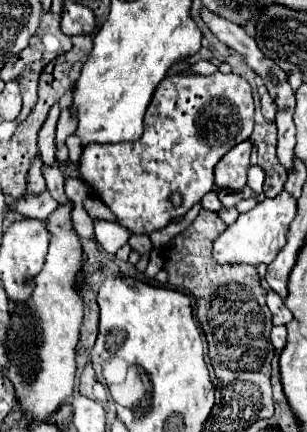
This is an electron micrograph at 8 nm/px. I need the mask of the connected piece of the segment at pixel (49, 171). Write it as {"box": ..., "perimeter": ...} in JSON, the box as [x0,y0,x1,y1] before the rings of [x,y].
{"box":[41,163,69,203],"perimeter":[[[43,163],[41,173],[43,173],[43,177],[45,177],[47,189],[49,189],[49,193],[53,195],[53,199],[57,199],[59,203],[69,201],[69,197],[67,197],[65,191],[63,191],[63,181],[65,181],[65,177],[63,177],[59,165],[57,165],[57,163],[51,163],[51,165],[45,165],[45,163]]]}

